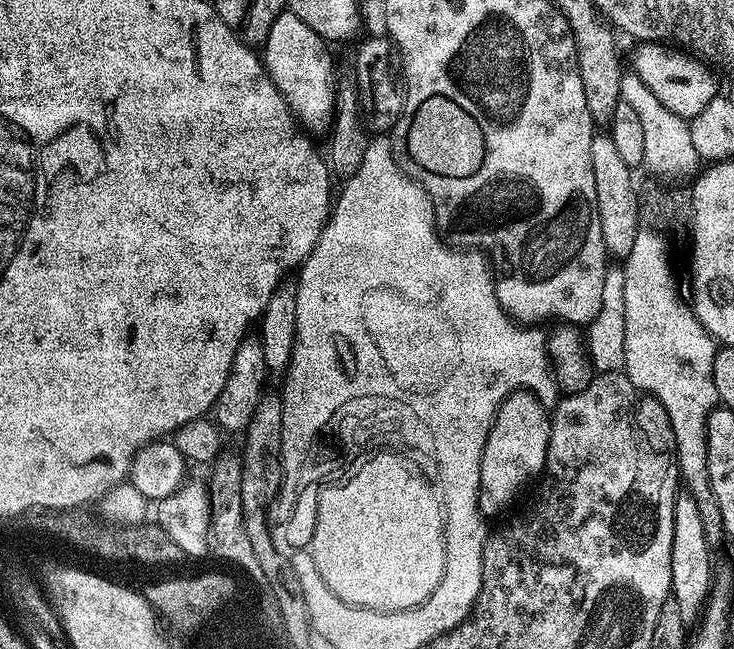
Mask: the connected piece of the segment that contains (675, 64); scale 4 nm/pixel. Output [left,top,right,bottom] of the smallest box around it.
[634,42,718,118]

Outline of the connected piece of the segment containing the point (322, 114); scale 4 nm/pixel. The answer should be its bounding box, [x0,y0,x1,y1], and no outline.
[262,10,337,134]

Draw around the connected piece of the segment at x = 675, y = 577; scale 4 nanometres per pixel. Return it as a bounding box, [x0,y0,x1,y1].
[670,490,714,625]

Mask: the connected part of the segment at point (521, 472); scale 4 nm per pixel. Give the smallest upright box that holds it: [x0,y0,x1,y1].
[478,392,552,518]

